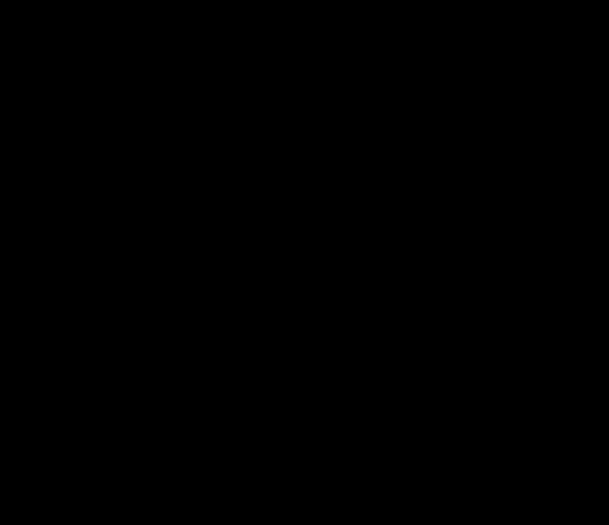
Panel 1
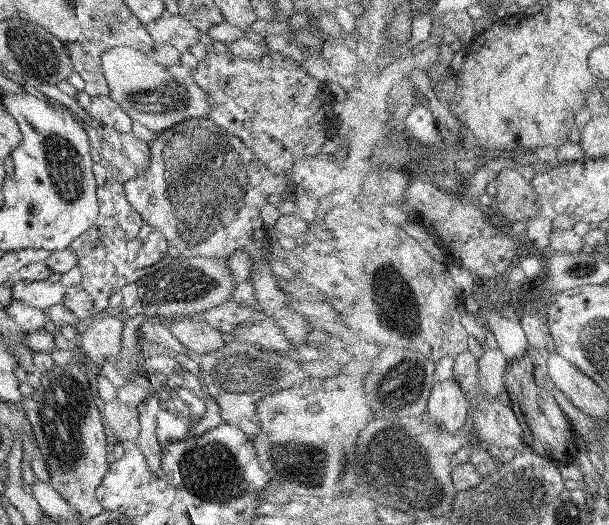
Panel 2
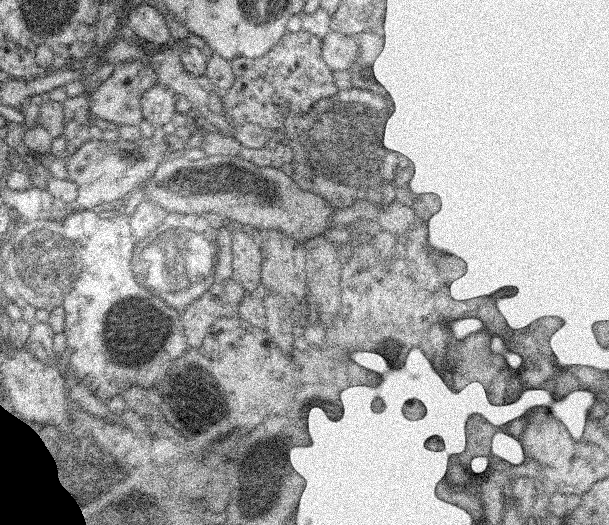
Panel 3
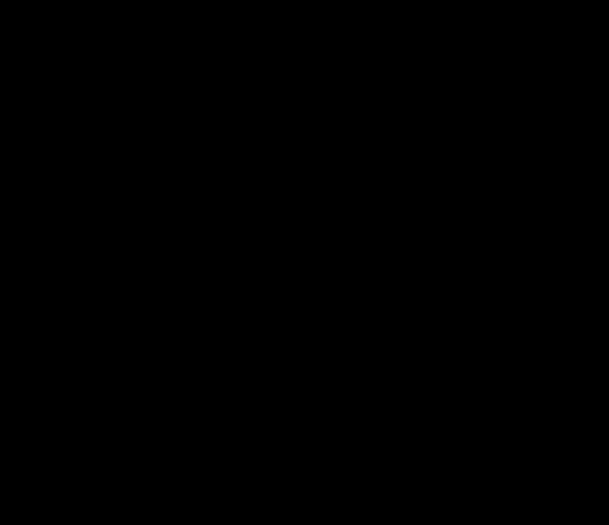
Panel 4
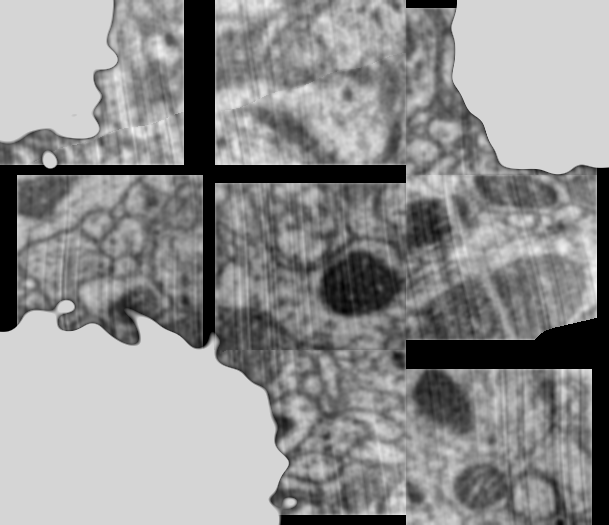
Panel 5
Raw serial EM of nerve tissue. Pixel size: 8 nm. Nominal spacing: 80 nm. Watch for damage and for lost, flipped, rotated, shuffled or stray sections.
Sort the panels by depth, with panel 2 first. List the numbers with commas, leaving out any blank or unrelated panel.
2, 5, 3

